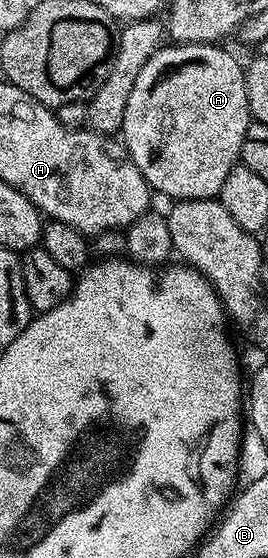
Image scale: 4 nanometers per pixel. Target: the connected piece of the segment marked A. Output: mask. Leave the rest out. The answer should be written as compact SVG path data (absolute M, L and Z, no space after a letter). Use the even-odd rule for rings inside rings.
M165 44L142 67L122 119L122 144L142 171L148 188L176 201L207 201L220 192L226 175L240 161L242 143L250 124L244 69L219 44Z

